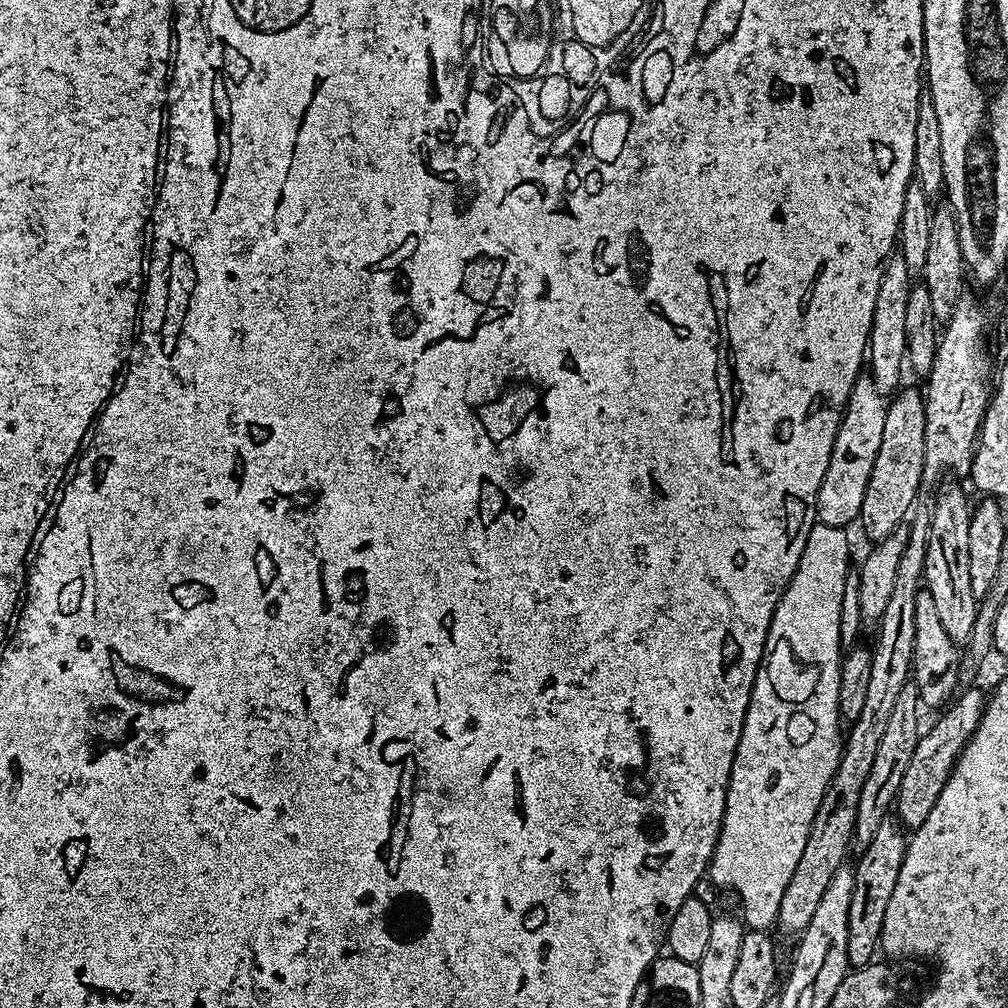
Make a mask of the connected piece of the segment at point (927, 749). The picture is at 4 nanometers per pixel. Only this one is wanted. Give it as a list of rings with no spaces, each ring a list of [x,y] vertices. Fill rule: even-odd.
[[[968,688],[962,692],[937,715],[941,716],[929,728],[927,725],[914,749],[914,754],[911,755],[911,761],[907,764],[894,803],[895,819],[905,829],[915,830],[922,826],[922,822],[926,822],[930,810],[934,810],[934,802],[938,802],[938,794],[942,794],[942,786],[946,786],[954,770],[957,758],[968,745],[974,730],[980,725],[986,703],[985,693],[980,693],[976,688]]]

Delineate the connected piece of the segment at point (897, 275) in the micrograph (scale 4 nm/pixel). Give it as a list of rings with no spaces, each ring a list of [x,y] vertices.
[[[899,254],[889,256],[884,262],[882,282],[878,282],[878,299],[874,302],[874,318],[870,326],[866,353],[866,364],[874,378],[874,384],[885,394],[895,393],[901,387],[900,375],[906,372],[906,302],[914,285],[913,281],[908,279],[910,273],[906,266],[906,258]]]

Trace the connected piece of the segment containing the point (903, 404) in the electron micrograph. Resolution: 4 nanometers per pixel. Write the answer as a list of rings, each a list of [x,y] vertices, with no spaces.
[[[901,387],[887,401],[888,409],[886,410],[886,427],[882,430],[882,446],[878,449],[878,454],[874,458],[874,470],[870,474],[870,483],[866,485],[866,498],[862,498],[862,510],[858,521],[859,527],[864,527],[864,532],[869,536],[869,541],[875,542],[886,538],[890,534],[894,534],[894,530],[901,527],[909,519],[910,513],[913,511],[914,505],[917,503],[916,495],[922,492],[920,483],[922,482],[922,466],[924,465],[924,451],[926,450],[926,410],[924,409],[924,392],[921,389]]]

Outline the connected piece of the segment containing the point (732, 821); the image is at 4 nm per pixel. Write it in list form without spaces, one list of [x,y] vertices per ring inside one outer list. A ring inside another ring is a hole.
[[[819,522],[813,524],[798,570],[774,610],[750,694],[742,738],[738,738],[738,750],[730,770],[720,837],[706,876],[718,887],[733,888],[740,895],[740,904],[744,907],[743,923],[752,930],[768,930],[775,925],[778,906],[782,906],[782,894],[798,866],[798,858],[802,858],[802,849],[806,846],[822,794],[826,794],[840,765],[842,721],[838,710],[838,686],[842,649],[838,622],[842,590],[850,570],[848,534],[843,528]]]

